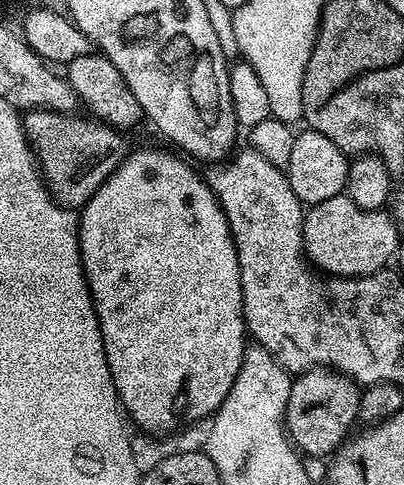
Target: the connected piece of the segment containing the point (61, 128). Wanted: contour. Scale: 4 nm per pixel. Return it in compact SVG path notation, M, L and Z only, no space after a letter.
M32 109L22 119L24 136L36 155L45 187L60 206L69 209L83 207L88 198L119 169L130 151L119 130L78 116L76 113Z

